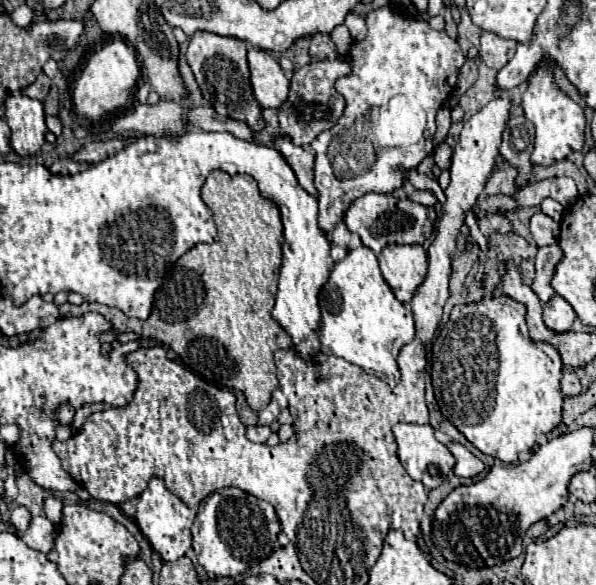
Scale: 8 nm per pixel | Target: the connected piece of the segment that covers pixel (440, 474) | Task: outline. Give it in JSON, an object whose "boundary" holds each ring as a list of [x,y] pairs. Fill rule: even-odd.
{"boundary":[[[398,423],[398,425],[394,425],[394,437],[396,437],[396,443],[398,443],[398,457],[404,465],[404,469],[408,471],[408,475],[414,481],[420,481],[428,489],[438,487],[446,479],[446,475],[452,471],[452,467],[456,465],[454,455],[448,451],[446,445],[442,445],[434,437],[434,427],[430,427],[430,425]]]}

